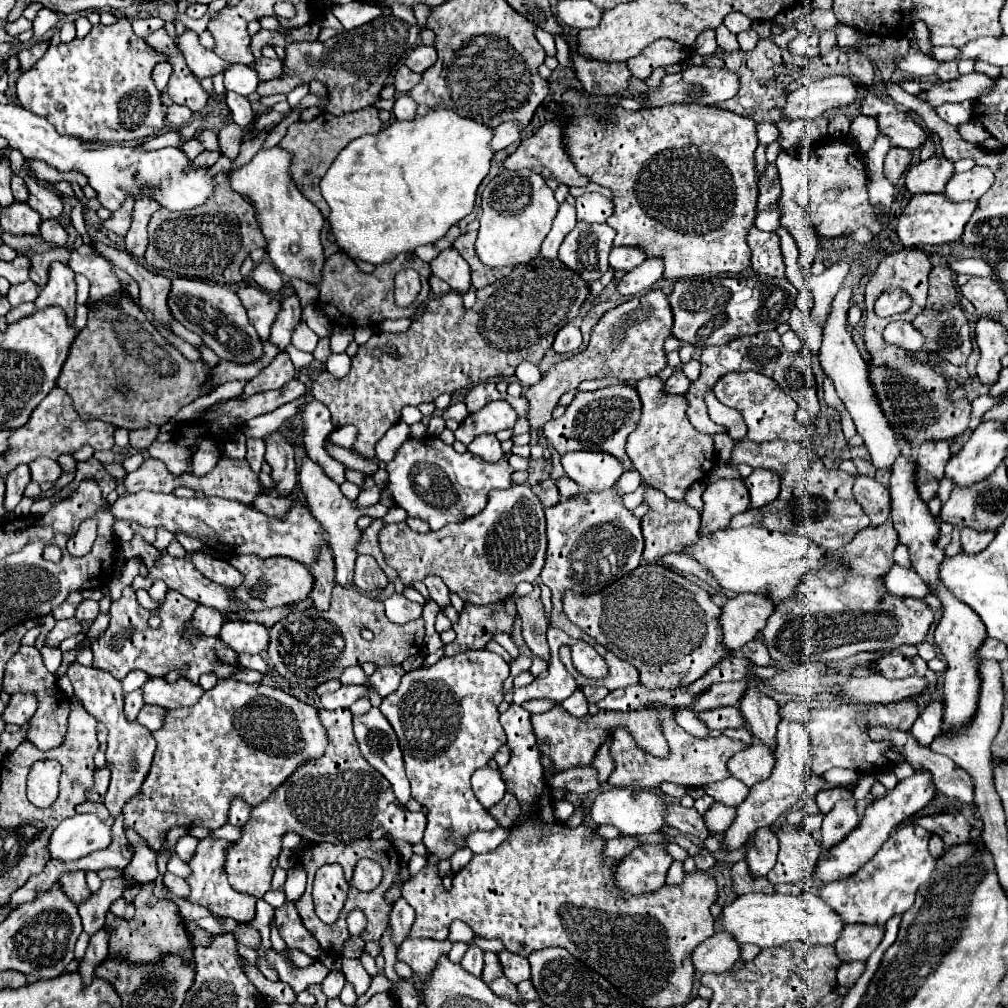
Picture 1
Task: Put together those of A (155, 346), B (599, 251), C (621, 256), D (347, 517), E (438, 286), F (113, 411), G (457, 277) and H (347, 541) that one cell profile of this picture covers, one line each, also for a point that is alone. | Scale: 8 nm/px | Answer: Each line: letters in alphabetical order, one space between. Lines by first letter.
A F
B
C
D H
E
G

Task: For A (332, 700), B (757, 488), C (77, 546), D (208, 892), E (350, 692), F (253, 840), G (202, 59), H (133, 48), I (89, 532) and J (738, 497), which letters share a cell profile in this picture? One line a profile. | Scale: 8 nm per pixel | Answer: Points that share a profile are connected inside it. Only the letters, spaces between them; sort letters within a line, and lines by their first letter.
A E
B
C I
D
F
G
H
J

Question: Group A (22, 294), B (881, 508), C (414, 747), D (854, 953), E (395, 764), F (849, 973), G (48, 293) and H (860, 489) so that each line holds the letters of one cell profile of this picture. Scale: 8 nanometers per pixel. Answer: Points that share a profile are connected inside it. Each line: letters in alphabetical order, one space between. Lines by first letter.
A
B H
C
D
E
F
G

